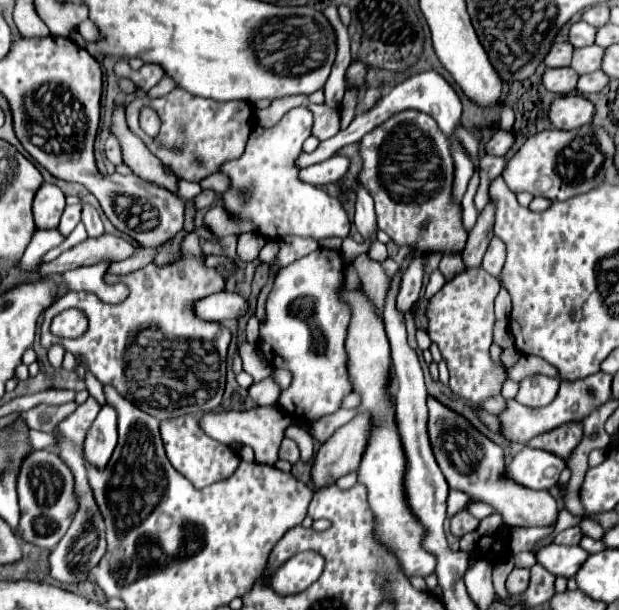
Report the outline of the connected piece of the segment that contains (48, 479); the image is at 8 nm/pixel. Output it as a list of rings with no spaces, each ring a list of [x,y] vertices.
[[[41,449],[33,451],[27,461],[23,461],[19,473],[19,505],[21,519],[17,525],[17,535],[35,547],[53,549],[71,523],[71,513],[75,513],[75,495],[73,495],[73,477],[67,465],[59,461],[57,453]]]

